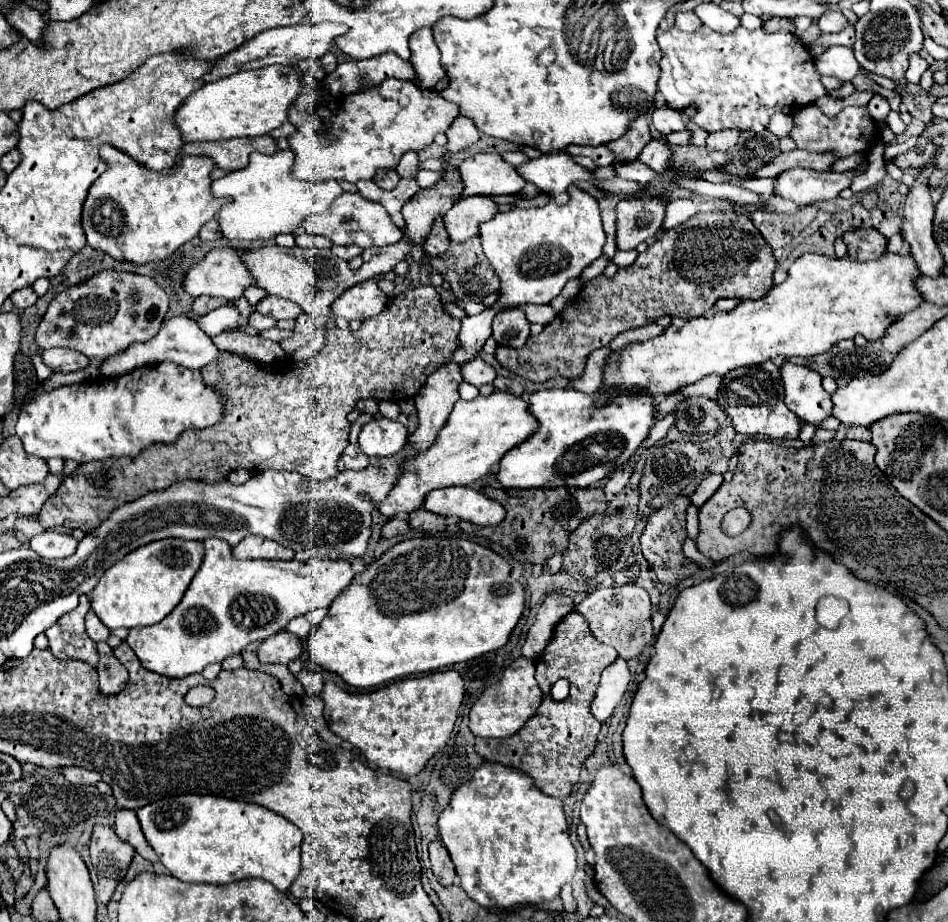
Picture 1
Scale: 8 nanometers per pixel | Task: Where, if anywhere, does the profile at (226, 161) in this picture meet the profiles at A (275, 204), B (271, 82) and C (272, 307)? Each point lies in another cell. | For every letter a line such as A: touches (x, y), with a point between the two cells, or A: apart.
A: touches (249, 159)
B: touches (227, 139)
C: apart

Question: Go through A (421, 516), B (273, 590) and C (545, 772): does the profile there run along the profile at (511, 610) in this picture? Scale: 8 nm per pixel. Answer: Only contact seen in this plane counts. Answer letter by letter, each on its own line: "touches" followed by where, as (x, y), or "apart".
A: touches (429, 533)
B: touches (342, 592)
C: apart

